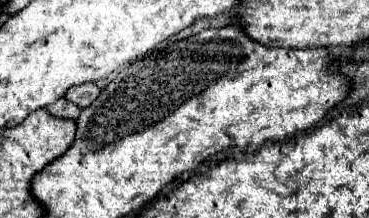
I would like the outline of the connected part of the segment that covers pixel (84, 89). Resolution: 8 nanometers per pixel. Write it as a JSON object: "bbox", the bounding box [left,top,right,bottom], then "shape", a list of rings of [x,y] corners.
{"bbox":[65,82,99,108],"shape":[[[89,82],[89,84],[81,84],[81,86],[73,86],[69,88],[69,92],[65,94],[67,100],[71,100],[75,106],[79,108],[87,108],[95,98],[99,96],[99,88],[97,84]]]}

